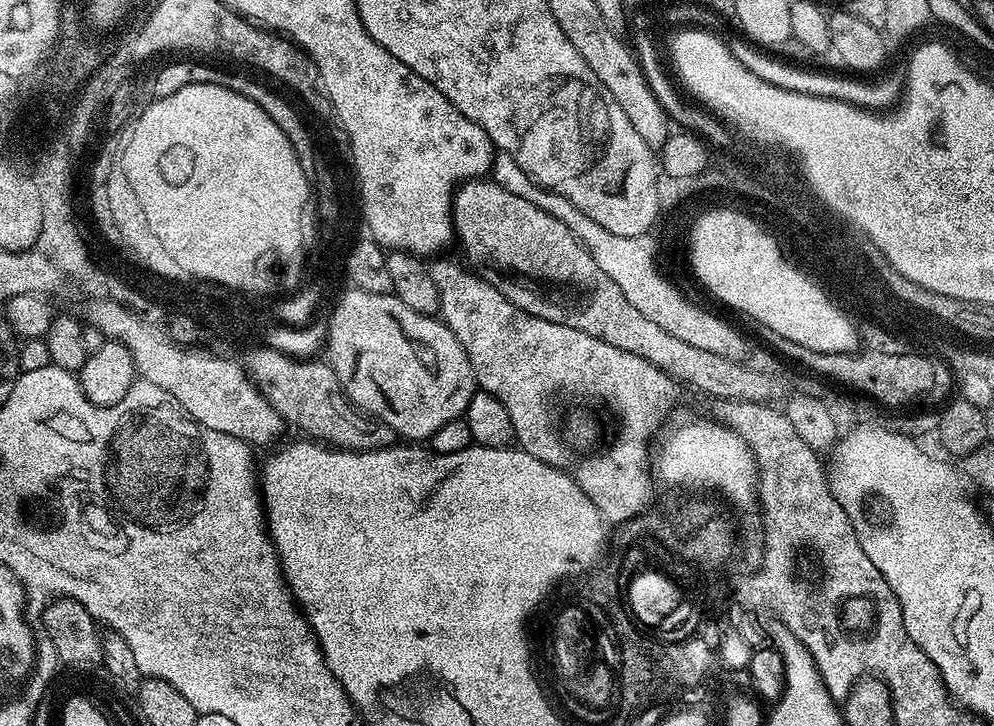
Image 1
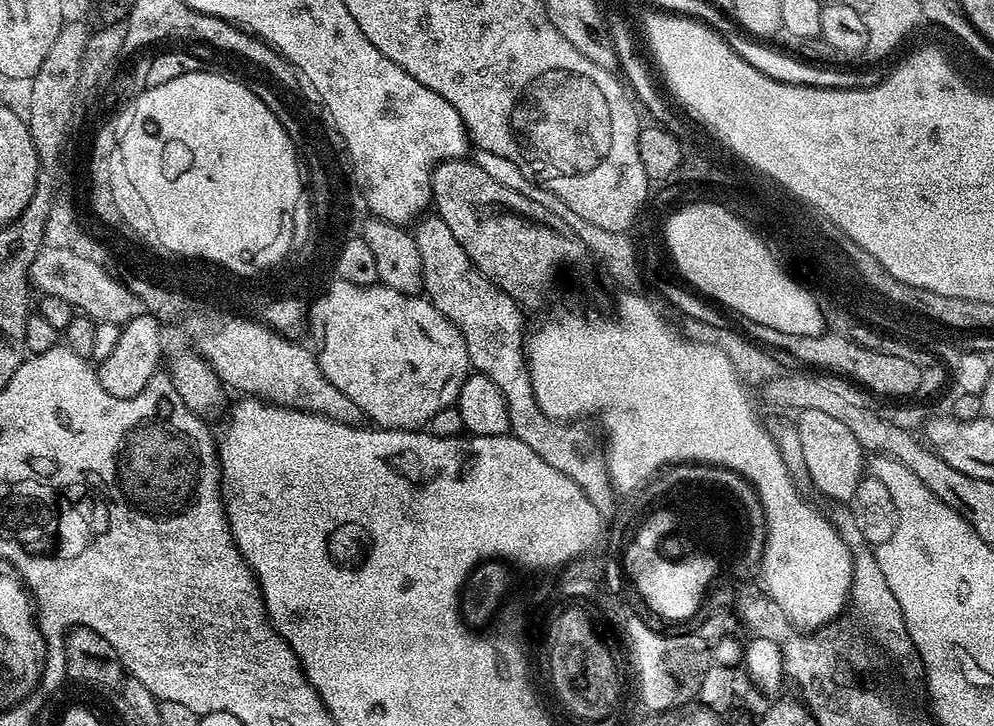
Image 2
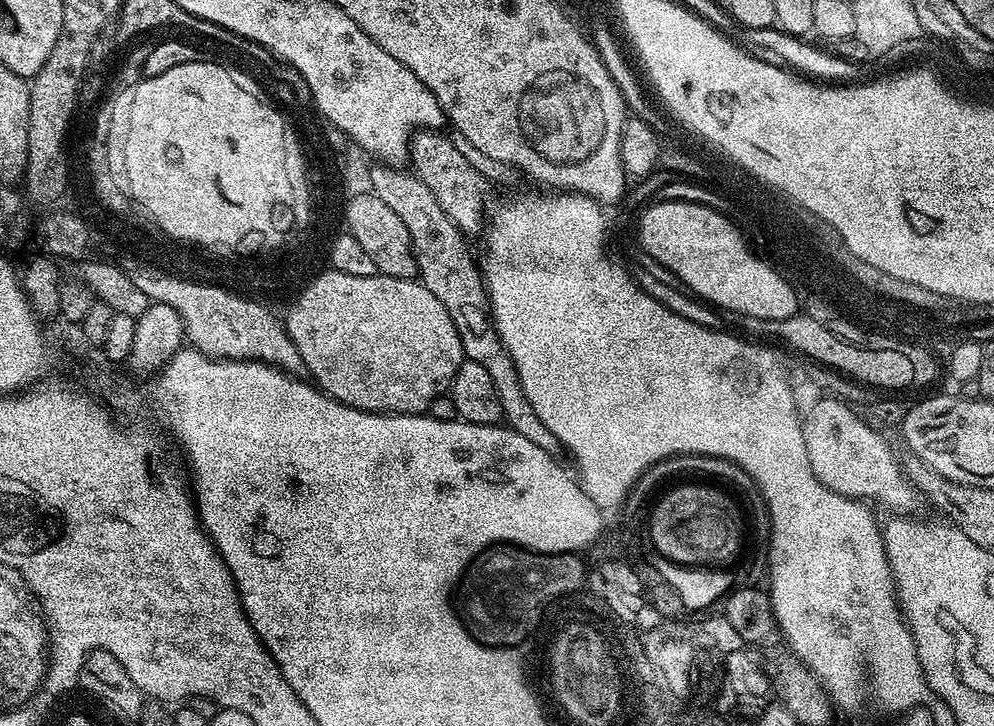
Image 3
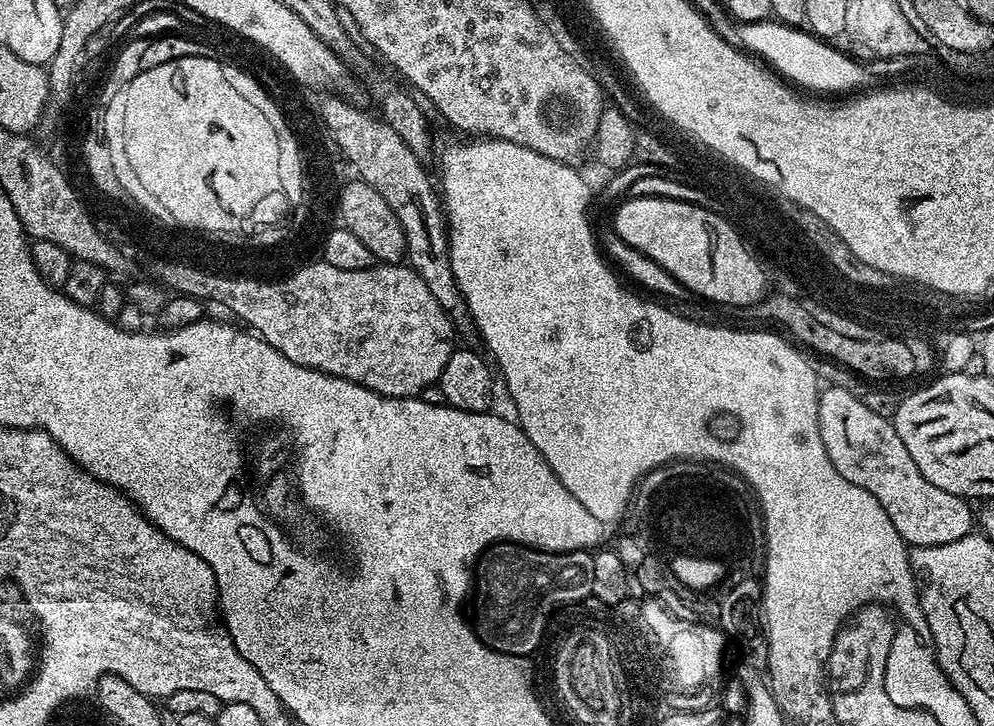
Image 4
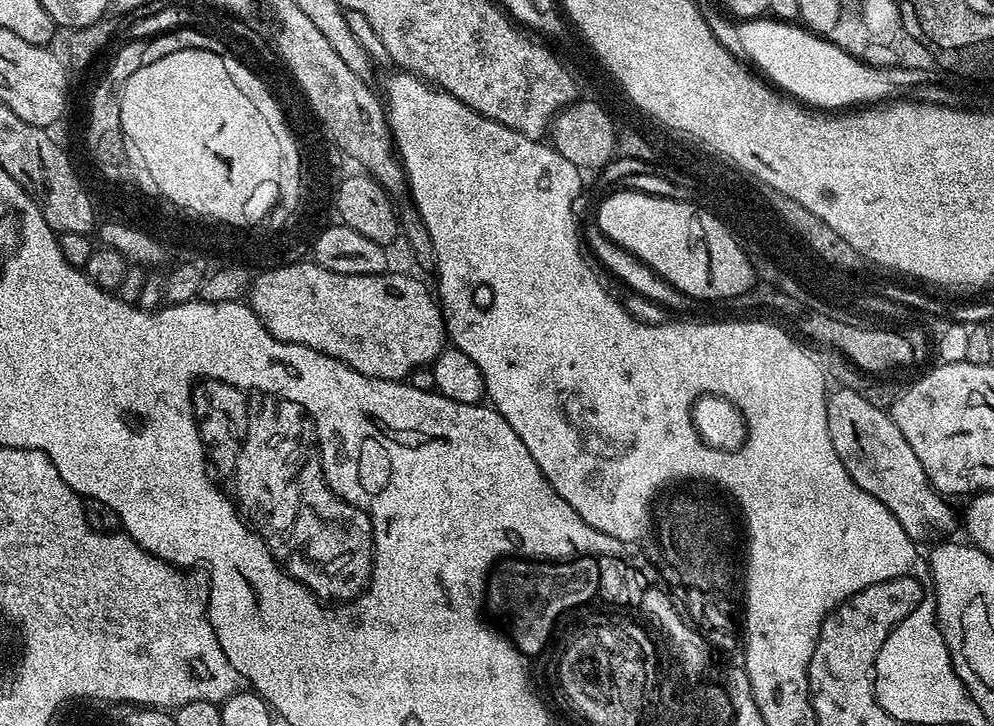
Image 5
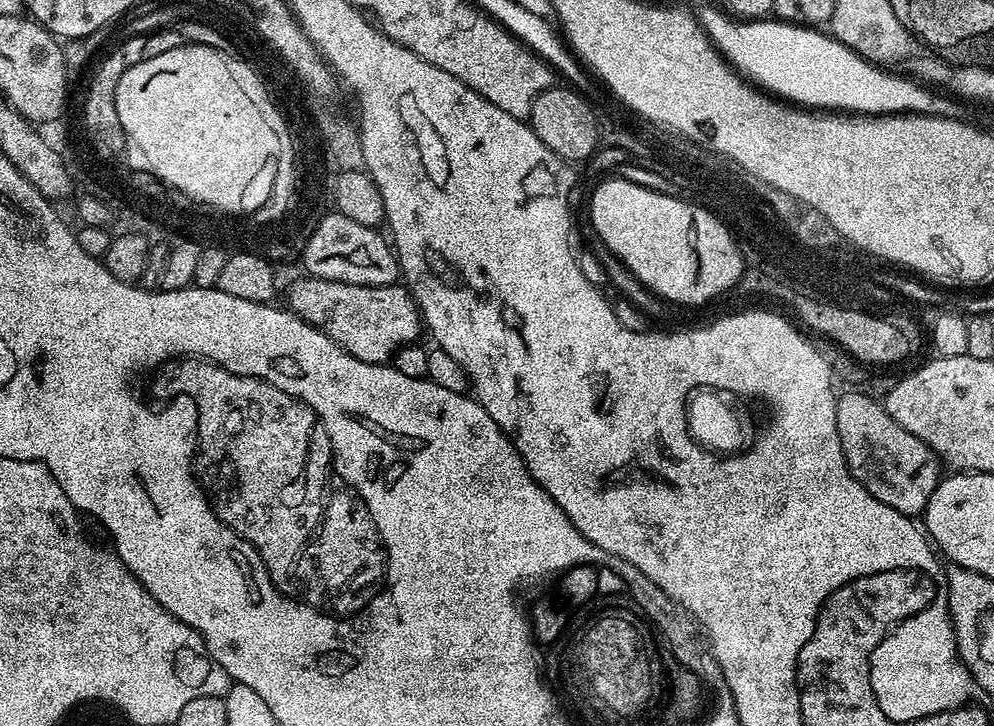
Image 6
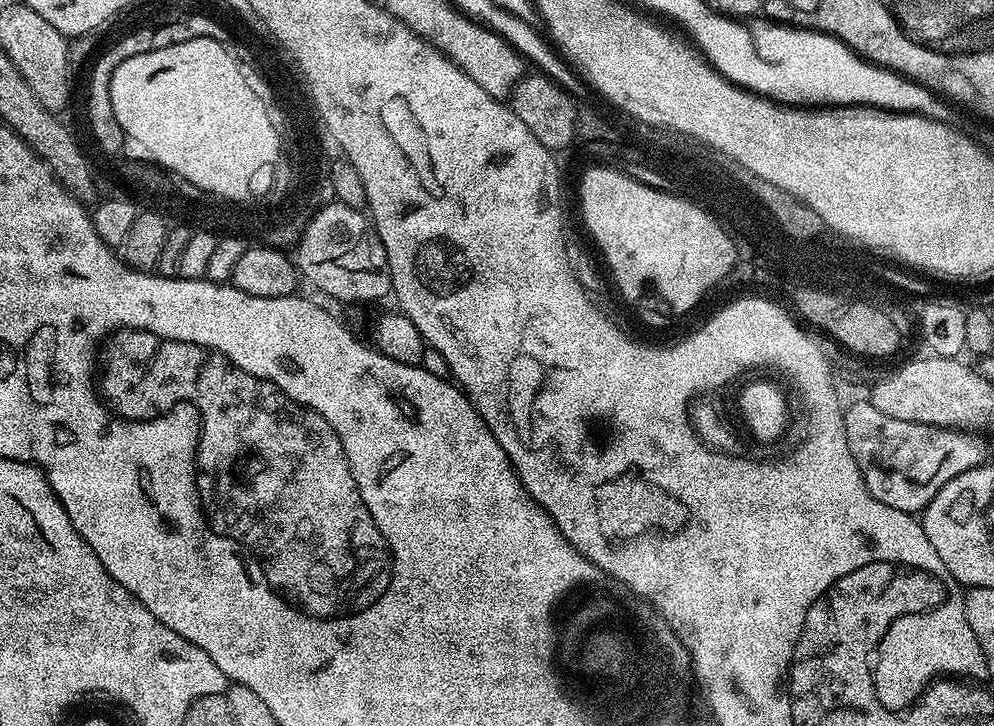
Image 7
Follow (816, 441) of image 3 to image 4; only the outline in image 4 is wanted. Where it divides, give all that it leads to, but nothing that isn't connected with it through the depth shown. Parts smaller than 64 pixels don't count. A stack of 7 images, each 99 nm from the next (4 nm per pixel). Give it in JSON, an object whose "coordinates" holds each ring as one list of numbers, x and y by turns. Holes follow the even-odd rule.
{"coordinates":[[825,387,822,402,818,404,818,430,822,434,822,446,826,446,826,454,830,462,834,462,834,470,846,478,854,486,862,486,862,490,870,490,874,498,890,514,890,522,894,522,894,530,904,539,905,545,912,548,929,548,930,546,946,546,950,542,958,542,958,538,969,535,974,528,974,508,967,499,955,496,946,490,938,490,934,482,926,482,922,478,922,470,914,466,914,458,910,458,910,450,906,450,902,438,898,438,898,430,891,419,873,415,873,409,861,397,850,394,849,390,840,387]]}

